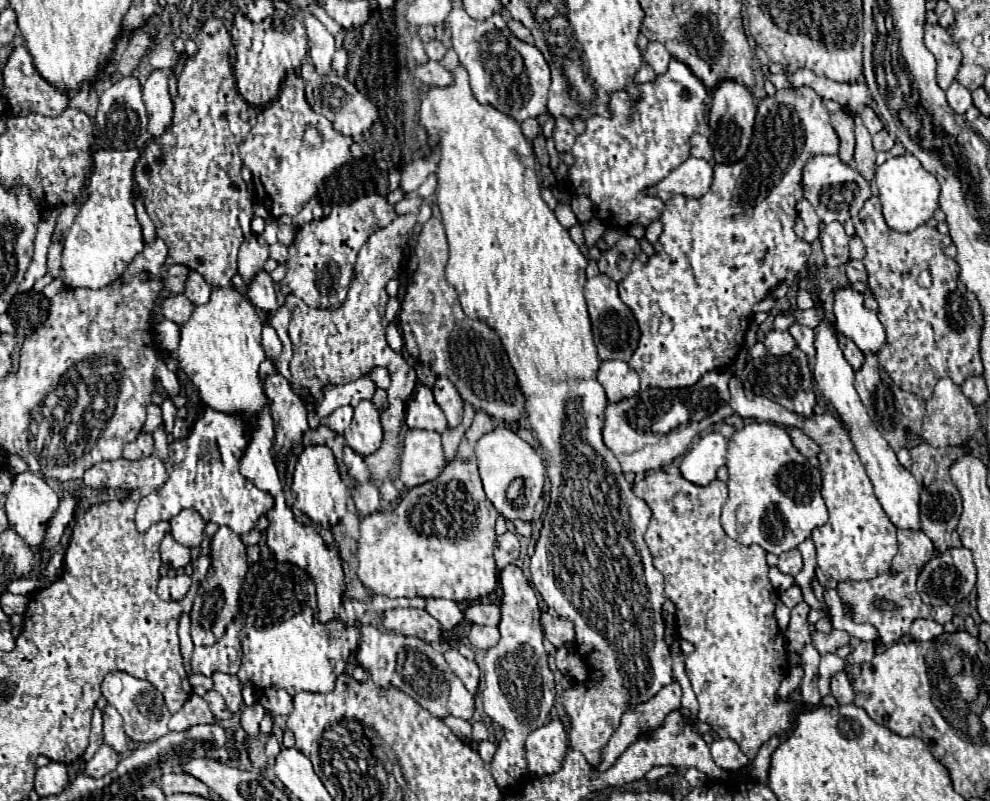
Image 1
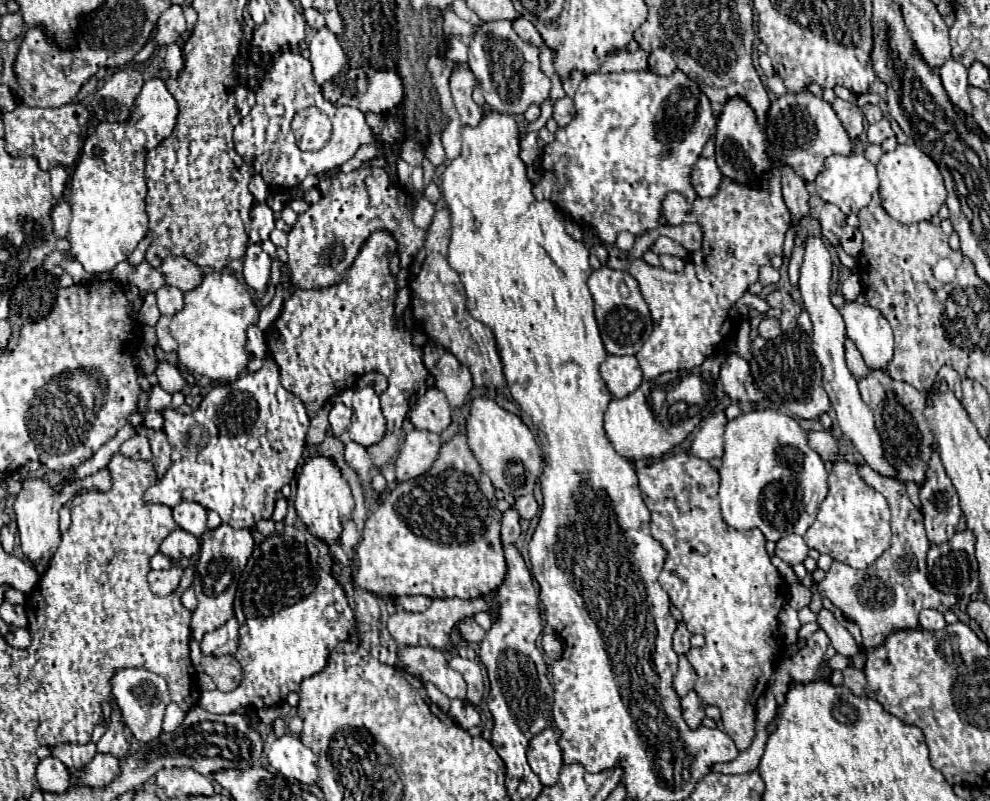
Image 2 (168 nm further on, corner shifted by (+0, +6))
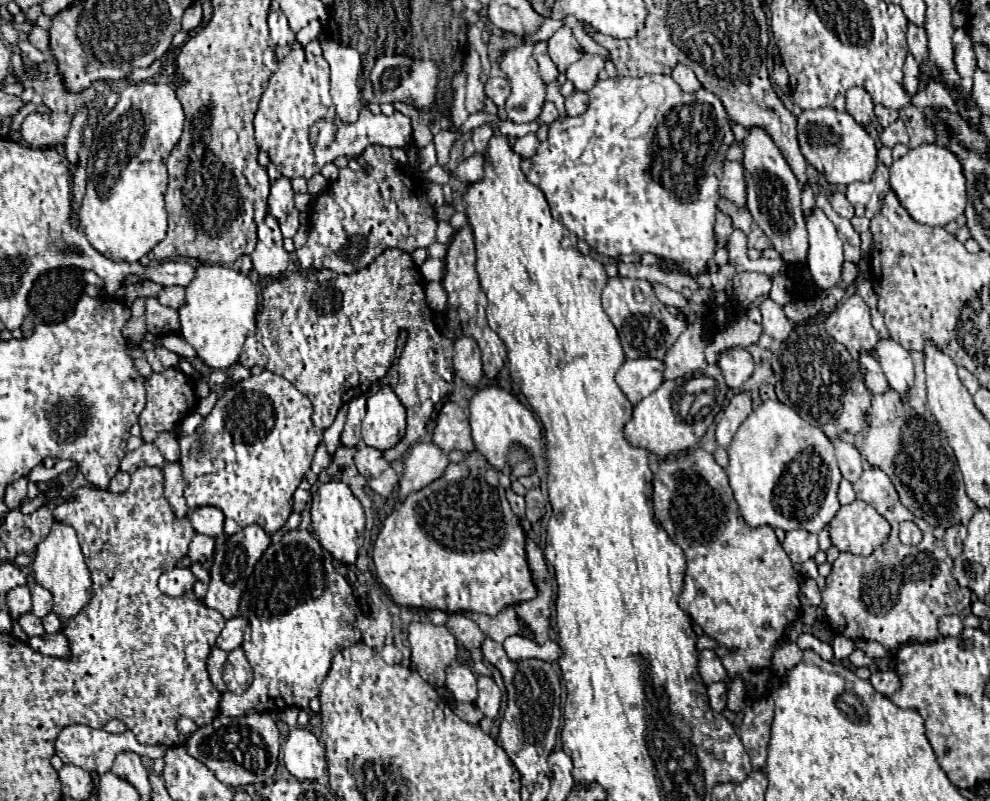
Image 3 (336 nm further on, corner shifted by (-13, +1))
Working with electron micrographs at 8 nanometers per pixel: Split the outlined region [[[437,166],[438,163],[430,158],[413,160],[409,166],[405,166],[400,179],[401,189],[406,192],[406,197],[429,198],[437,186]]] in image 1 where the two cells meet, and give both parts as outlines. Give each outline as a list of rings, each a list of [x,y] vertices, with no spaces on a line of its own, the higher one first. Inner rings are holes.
[[[421,158],[413,160],[409,166],[403,168],[400,173],[401,189],[406,193],[413,193],[417,190],[428,176],[437,169],[438,163],[433,162],[430,158]]]
[[[432,172],[427,180],[425,180],[417,190],[414,190],[413,193],[406,193],[406,197],[419,196],[421,198],[429,198],[429,196],[435,192],[435,186],[437,186],[437,174]]]

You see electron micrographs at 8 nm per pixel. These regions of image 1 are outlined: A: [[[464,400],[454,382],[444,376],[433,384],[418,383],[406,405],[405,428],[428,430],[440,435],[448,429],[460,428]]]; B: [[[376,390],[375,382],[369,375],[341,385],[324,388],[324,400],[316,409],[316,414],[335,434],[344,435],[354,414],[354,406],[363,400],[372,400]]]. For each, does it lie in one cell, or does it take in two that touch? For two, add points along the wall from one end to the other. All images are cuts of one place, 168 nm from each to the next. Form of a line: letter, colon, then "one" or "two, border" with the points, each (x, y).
A: two, border (431, 384), (433, 399), (444, 414), (448, 428)
B: two, border (353, 407), (348, 404), (340, 405), (323, 420)

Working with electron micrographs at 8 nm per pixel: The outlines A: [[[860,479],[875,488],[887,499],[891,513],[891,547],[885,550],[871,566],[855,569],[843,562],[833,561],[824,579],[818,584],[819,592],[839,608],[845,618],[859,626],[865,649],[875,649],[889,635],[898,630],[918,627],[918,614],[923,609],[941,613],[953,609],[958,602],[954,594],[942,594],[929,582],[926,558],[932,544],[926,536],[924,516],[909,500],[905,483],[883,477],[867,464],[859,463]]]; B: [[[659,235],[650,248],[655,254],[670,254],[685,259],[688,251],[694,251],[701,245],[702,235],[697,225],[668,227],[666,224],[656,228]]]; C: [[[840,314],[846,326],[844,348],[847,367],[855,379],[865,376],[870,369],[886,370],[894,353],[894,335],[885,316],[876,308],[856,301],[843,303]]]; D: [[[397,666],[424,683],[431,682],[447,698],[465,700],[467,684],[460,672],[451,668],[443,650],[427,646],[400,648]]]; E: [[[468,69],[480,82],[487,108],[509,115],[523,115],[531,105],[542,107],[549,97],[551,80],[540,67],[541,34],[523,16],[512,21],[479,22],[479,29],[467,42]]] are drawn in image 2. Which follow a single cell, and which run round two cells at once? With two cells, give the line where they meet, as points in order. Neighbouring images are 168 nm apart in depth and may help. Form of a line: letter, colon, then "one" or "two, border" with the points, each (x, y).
A: one
B: two, border (660, 235), (666, 234), (688, 250)
C: two, border (846, 338), (854, 344), (862, 360), (870, 368)
D: one
E: two, border (512, 21), (512, 29), (524, 41), (539, 47)

